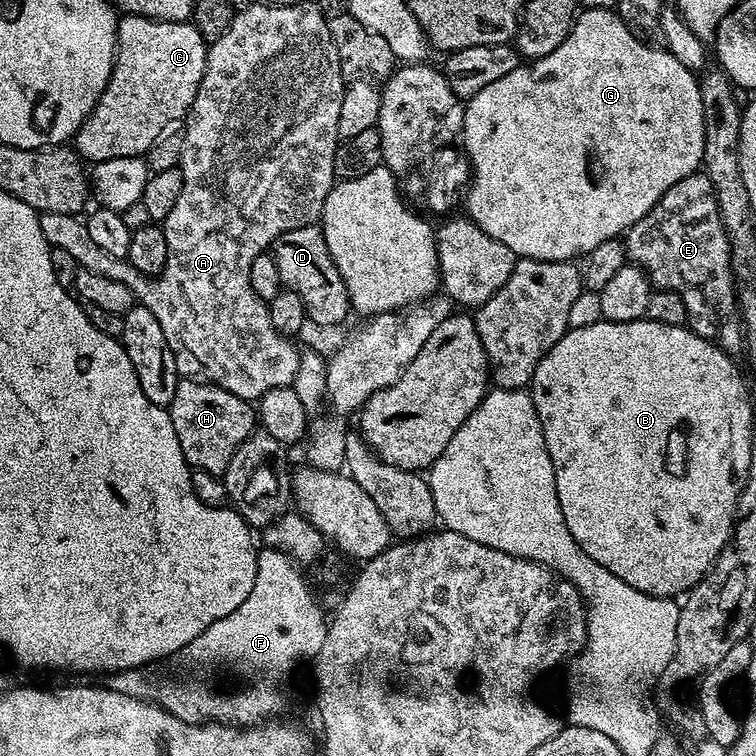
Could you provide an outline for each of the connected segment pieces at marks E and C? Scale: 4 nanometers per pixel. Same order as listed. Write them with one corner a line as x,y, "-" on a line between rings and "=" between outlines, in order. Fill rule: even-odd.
693,174
682,178
682,182
674,182
674,186
670,186
670,190
658,198
653,208
633,228
628,229
623,241
627,259
648,273
648,279
657,289
669,288
678,294
678,298
682,298
688,315
687,327
700,336
714,337
715,343
729,354
739,353
743,349
744,325
740,323
736,306
738,284
734,279
732,244
724,229
716,191
708,176
=
121,15
116,26
112,77
94,110
76,131
75,151
93,165
106,158
147,154
175,120
187,117
206,70
208,49
195,24
187,20
170,22

